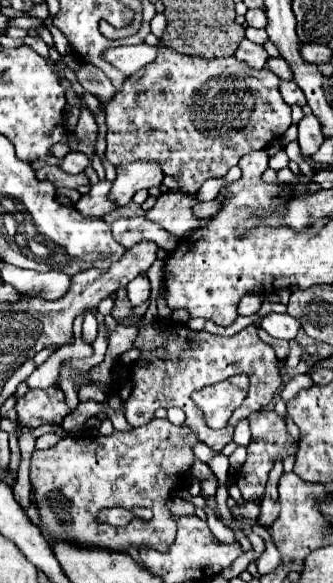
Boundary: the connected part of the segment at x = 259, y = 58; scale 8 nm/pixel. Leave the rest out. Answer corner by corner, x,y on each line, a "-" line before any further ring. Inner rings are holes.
243,39
243,41
239,43
235,57
237,57
239,61
245,61
249,67
255,67
255,69
263,69
265,63
267,63
267,59
269,59
269,55
267,55
267,51
263,49
263,45
251,43
249,39

